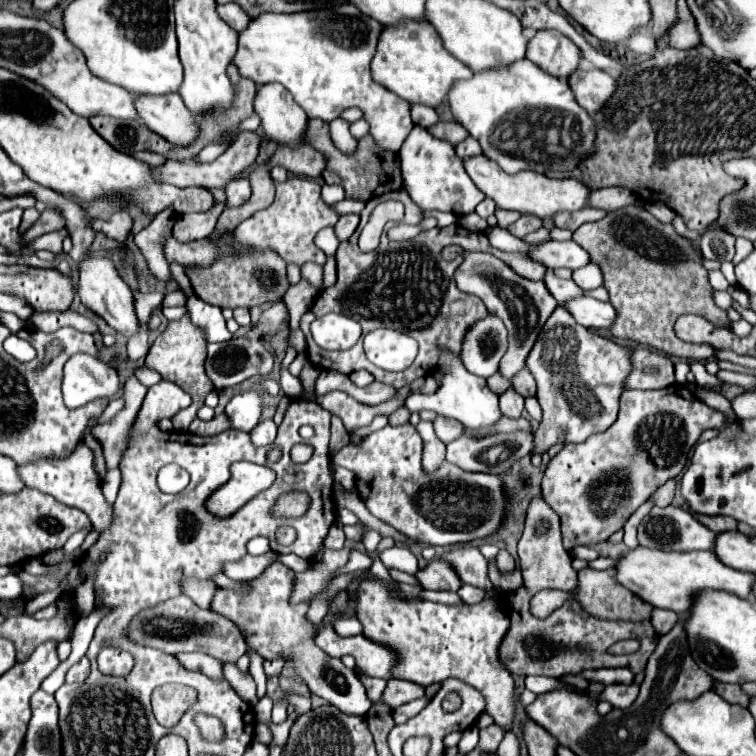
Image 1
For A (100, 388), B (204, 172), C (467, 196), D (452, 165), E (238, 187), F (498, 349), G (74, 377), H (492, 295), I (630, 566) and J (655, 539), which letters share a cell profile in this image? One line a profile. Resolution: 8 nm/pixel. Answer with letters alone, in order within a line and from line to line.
A G
B
C D
E
F
H
I
J

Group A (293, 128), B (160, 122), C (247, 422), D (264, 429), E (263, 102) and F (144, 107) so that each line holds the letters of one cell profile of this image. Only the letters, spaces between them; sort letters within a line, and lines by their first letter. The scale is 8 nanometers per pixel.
A E
B F
C
D

